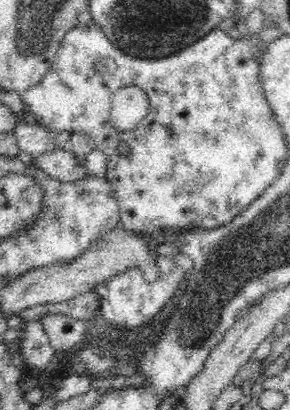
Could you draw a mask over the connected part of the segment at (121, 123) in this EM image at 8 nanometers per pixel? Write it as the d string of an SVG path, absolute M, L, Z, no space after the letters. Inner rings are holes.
M135 84L122 86L112 96L112 110L110 110L109 122L114 126L114 129L121 133L136 131L138 124L141 124L144 118L146 118L145 116L148 114L149 108L149 98L141 88L138 88Z

